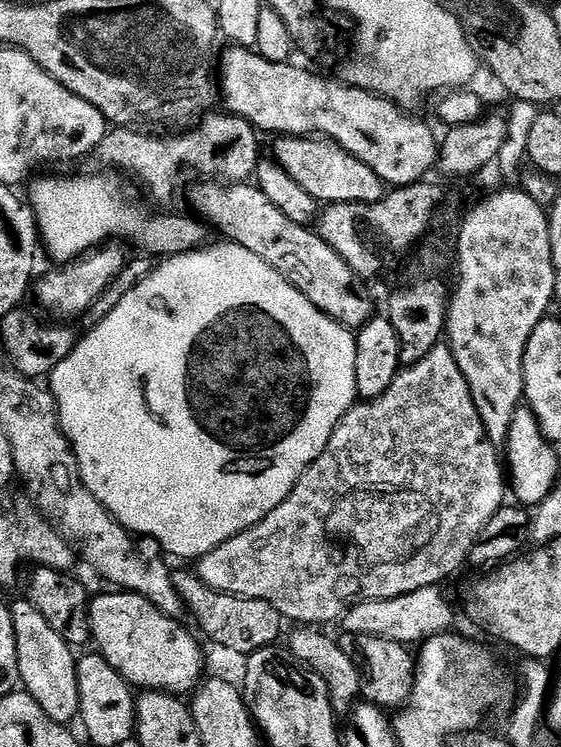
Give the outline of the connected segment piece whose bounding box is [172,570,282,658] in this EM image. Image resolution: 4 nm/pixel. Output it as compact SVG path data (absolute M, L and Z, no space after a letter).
M173 571L172 581L174 590L178 590L180 601L183 602L187 615L196 619L196 624L217 644L228 652L237 652L241 658L247 658L253 652L263 648L271 648L280 636L282 617L274 606L254 598L242 598L234 594L226 594L218 590L210 590L202 578L196 576L195 571Z

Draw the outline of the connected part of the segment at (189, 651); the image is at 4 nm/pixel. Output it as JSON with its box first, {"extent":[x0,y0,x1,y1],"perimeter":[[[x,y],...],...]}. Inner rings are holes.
{"extent":[88,590,205,693],"perimeter":[[[123,590],[108,591],[112,592],[93,595],[88,605],[91,643],[96,644],[99,656],[106,658],[121,678],[137,689],[191,693],[205,675],[204,652],[199,642],[180,625],[177,617],[162,614],[146,598]]]}

